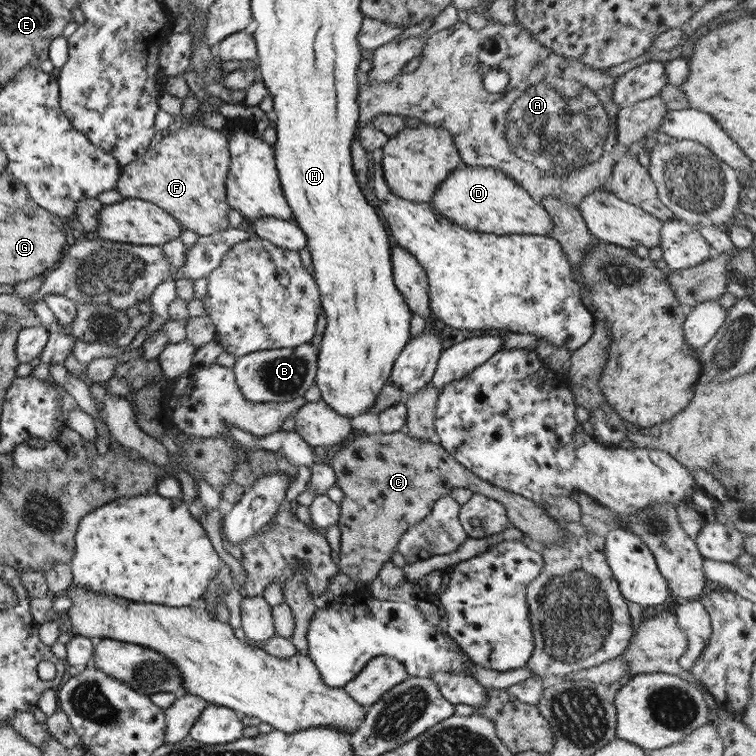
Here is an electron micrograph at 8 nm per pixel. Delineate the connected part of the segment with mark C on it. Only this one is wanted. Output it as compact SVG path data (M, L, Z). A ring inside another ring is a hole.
M404 430L373 434L359 432L357 437L347 442L345 446L341 446L329 462L331 462L331 468L335 472L334 486L337 486L344 496L343 500L339 503L340 510L343 510L343 506L357 504L357 514L363 512L361 516L365 516L359 522L341 522L339 520L337 523L340 530L339 550L337 550L338 572L345 574L347 578L351 578L355 582L359 582L360 585L366 584L373 580L375 576L378 576L381 566L387 560L390 560L391 553L396 550L399 538L403 536L403 532L407 532L411 526L421 522L429 514L433 502L440 496L449 494L449 491L453 488L468 488L472 493L497 500L505 508L509 524L529 536L534 546L537 544L540 544L540 546L549 545L553 541L563 539L565 533L567 533L567 530L551 519L545 510L536 505L532 500L496 487L476 477L465 467L462 467L461 464L453 460L435 439L413 438L407 435Z

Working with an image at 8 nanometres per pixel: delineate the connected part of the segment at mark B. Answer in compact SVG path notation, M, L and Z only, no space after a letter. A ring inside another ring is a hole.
M311 342L299 344L295 348L249 352L249 354L236 357L231 370L243 400L257 403L285 402L303 396L307 388L314 384L317 354Z

